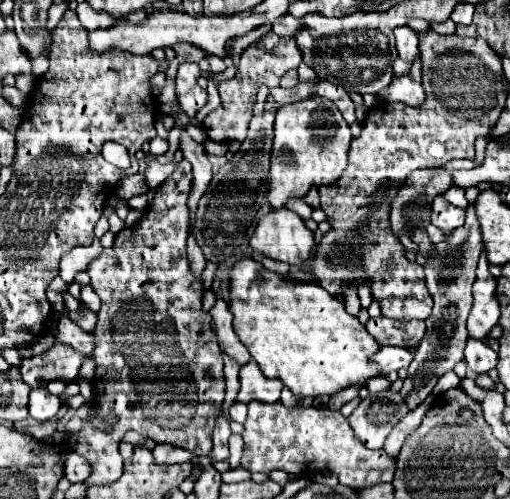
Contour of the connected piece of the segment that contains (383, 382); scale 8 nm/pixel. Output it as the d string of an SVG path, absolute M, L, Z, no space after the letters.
M373 377L365 383L365 387L369 389L371 395L375 395L375 393L381 393L381 391L387 391L391 387L391 381L387 377Z

